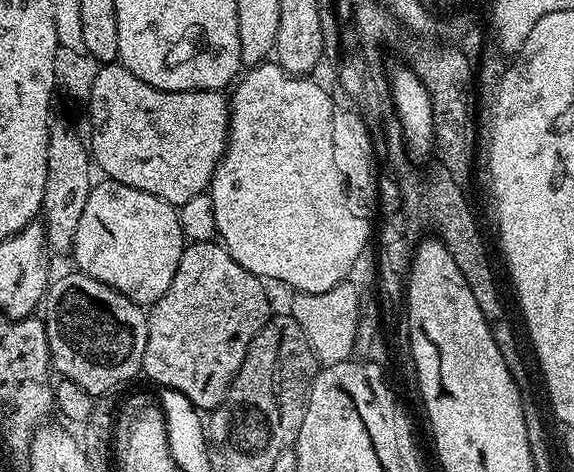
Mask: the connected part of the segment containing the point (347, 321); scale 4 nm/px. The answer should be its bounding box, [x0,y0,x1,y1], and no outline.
[290,282,358,365]

